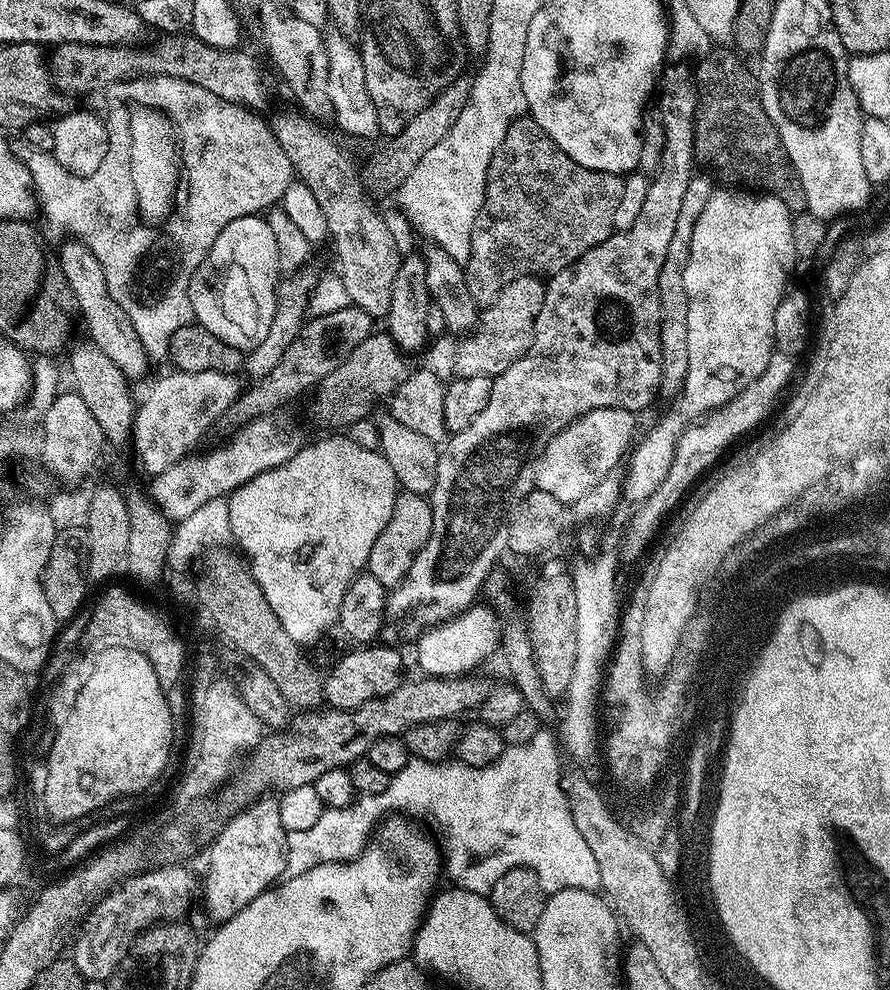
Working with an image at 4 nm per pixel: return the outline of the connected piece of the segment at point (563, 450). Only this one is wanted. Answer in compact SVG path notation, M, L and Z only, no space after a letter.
M595 408L582 414L539 453L534 464L535 487L546 494L554 494L565 506L572 506L596 483L614 472L616 463L625 457L637 435L636 420L637 417L625 408Z

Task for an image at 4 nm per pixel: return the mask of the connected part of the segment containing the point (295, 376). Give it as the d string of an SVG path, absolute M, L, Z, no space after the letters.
M355 306L334 310L334 314L311 317L296 335L294 342L286 346L286 354L282 354L278 366L274 366L268 376L251 383L247 391L241 391L232 405L222 413L218 421L219 427L224 427L225 433L231 434L260 416L279 413L283 404L298 399L303 392L315 389L326 378L326 374L337 368L350 354L350 350L358 346L358 342L372 335L372 324L374 317Z

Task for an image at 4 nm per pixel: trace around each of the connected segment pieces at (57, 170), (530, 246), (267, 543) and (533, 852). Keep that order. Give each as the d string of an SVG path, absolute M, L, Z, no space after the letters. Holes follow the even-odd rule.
M137 76L120 80L117 84L112 85L110 95L112 95L112 101L108 104L108 116L106 115L108 149L106 150L106 158L102 158L102 166L96 175L74 178L71 172L58 163L51 152L35 152L30 147L23 149L22 159L30 170L39 211L48 215L50 223L57 224L62 231L68 232L64 234L83 242L92 251L94 258L98 258L98 262L106 274L106 286L110 298L114 298L114 302L118 302L120 309L128 315L128 321L134 326L149 361L156 362L156 360L165 359L168 356L170 338L175 332L182 330L182 326L193 323L194 317L188 297L190 278L196 267L206 258L210 246L214 246L214 238L218 238L218 234L222 234L222 230L226 230L226 226L230 226L230 222L234 222L234 218L255 216L279 205L283 201L284 192L288 185L293 183L294 173L290 158L286 158L286 154L282 154L282 146L278 146L278 138L274 138L269 121L260 117L263 115L245 108L242 104L231 104L218 98L214 94L210 94L210 90L200 92L200 108L192 108L192 84L189 80L179 80L176 76Z
M517 118L506 130L499 146L494 150L494 154L488 163L488 172L485 174L484 199L480 205L480 214L476 218L476 226L472 230L472 256L467 264L463 265L466 286L478 306L487 306L496 299L496 295L512 281L514 276L531 276L533 274L551 274L557 268L565 268L567 264L573 264L586 250L606 242L606 238L612 235L612 215L614 206L622 194L623 179L614 174L606 174L598 170L586 170L586 166L578 166L578 162L571 160L547 134L538 127L531 118Z
M344 434L328 435L332 436L326 437L325 440L316 440L313 444L312 441L305 443L304 447L295 452L285 464L258 474L253 480L236 489L226 500L229 508L231 539L234 544L241 548L239 551L246 561L246 567L251 572L254 582L262 590L266 602L270 602L270 610L274 610L278 622L282 622L282 630L286 630L286 634L290 634L290 638L294 638L294 642L301 646L314 643L327 628L335 629L337 627L342 598L346 594L350 582L354 582L354 578L367 569L370 549L378 534L382 532L382 526L389 521L389 516L393 510L393 502L398 495L394 470L390 470L390 462L386 462L386 458L380 451L374 448L363 448L349 437L348 441L344 437L347 435Z
M548 730L534 734L534 738L530 738L525 744L507 745L497 760L481 768L466 766L455 758L447 762L409 758L402 770L391 773L386 790L382 790L377 796L360 796L353 800L348 808L325 807L322 818L318 818L318 822L314 822L310 830L289 832L284 876L298 878L306 874L306 870L319 864L343 864L346 860L353 860L364 851L369 843L370 833L382 817L387 814L413 812L416 816L429 816L436 823L437 830L444 835L438 840L442 849L442 868L455 887L470 890L479 896L488 896L494 882L498 882L498 878L502 878L506 870L529 868L534 870L534 874L538 874L538 882L545 894L561 892L564 884L570 884L570 878L564 876L570 876L570 872L566 870L572 870L574 874L574 868L564 868L560 860L560 846L566 836L570 838L572 832L568 830L573 828L574 818L562 810L567 805L566 797L558 796L556 800L556 788L564 790L564 785L557 776L559 772L560 748ZM542 782L548 782L548 788L552 790L550 794L554 794L552 804L540 804Z

